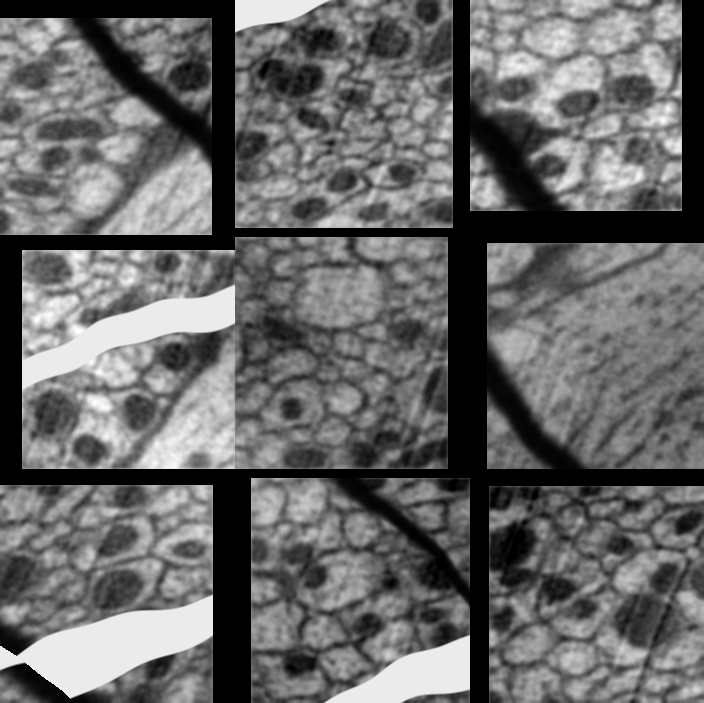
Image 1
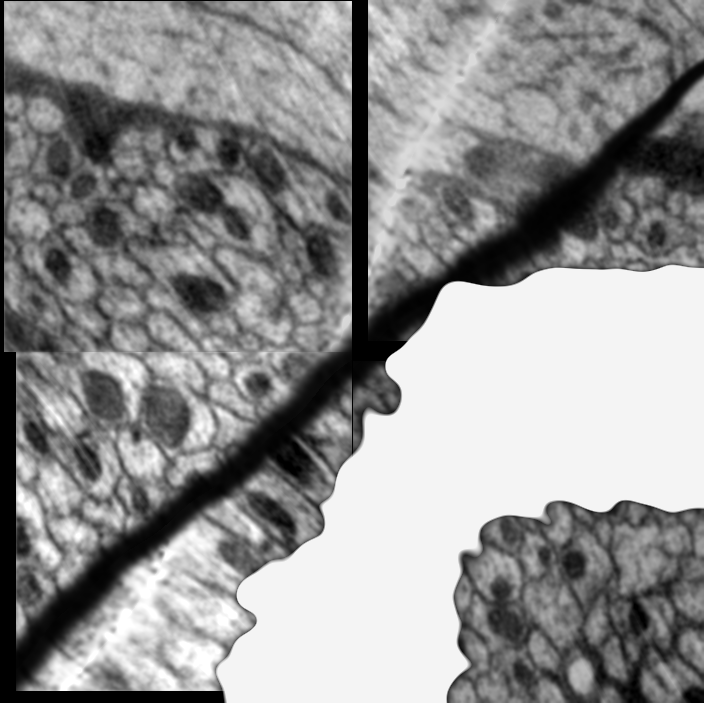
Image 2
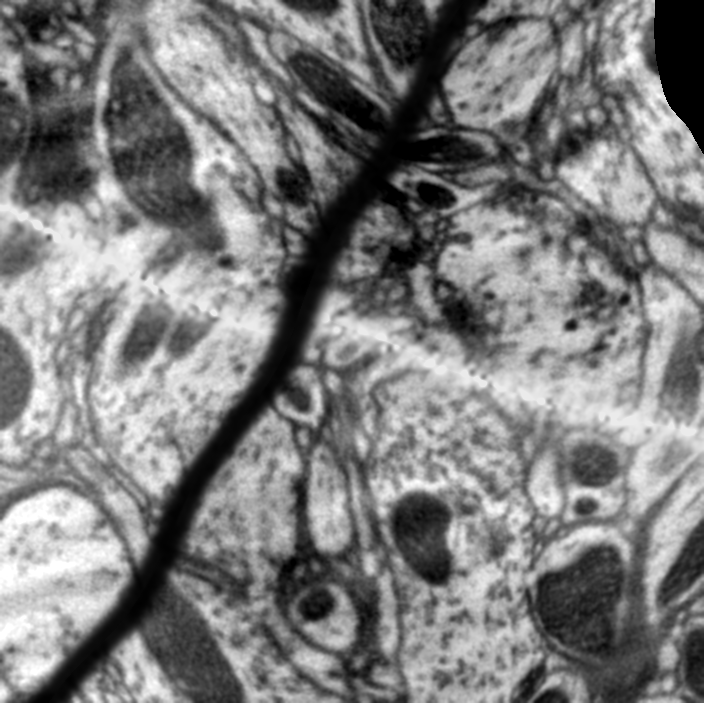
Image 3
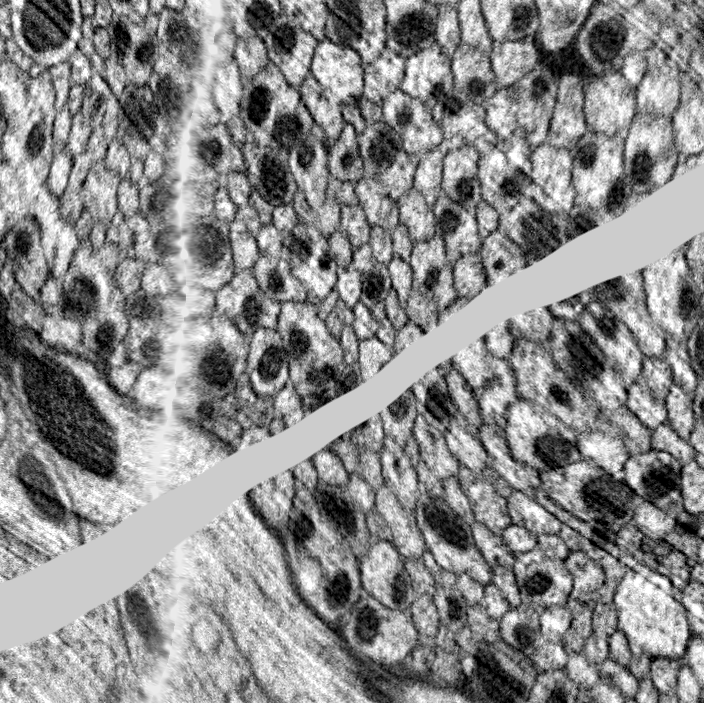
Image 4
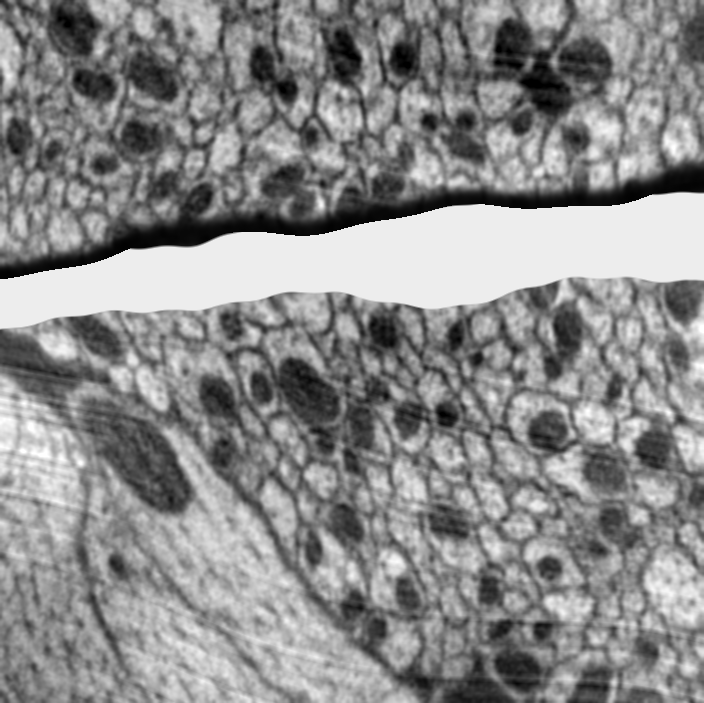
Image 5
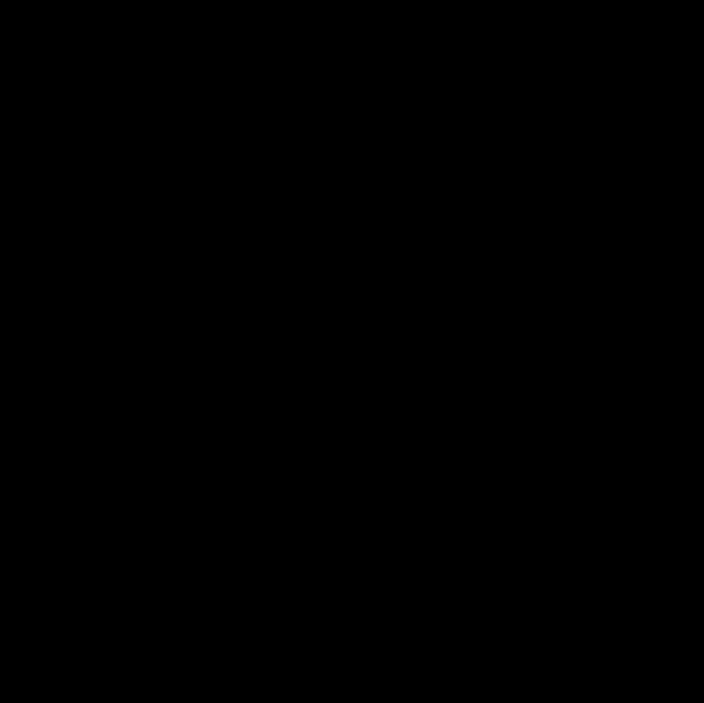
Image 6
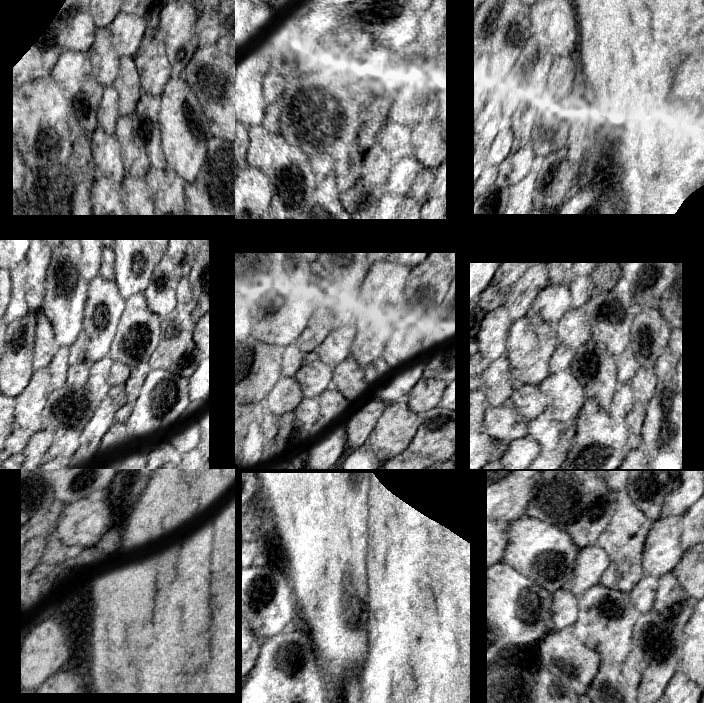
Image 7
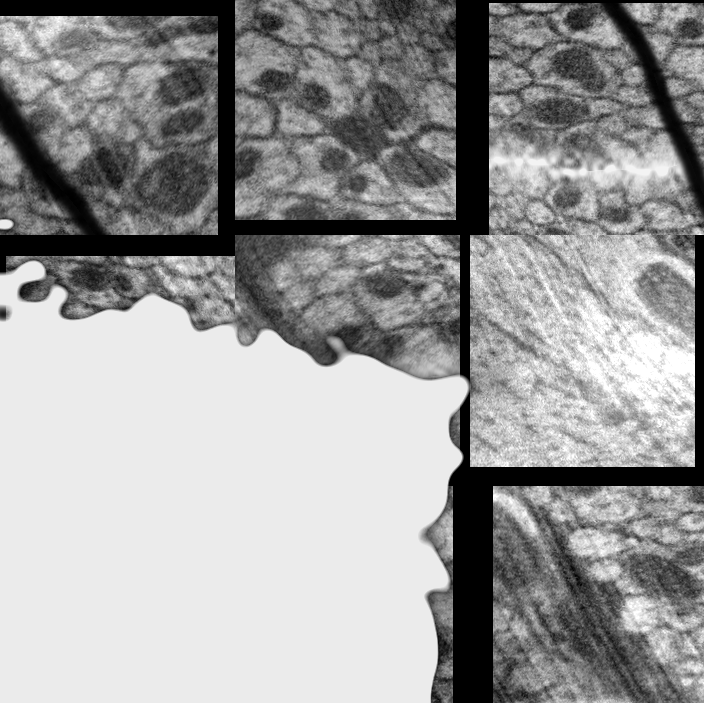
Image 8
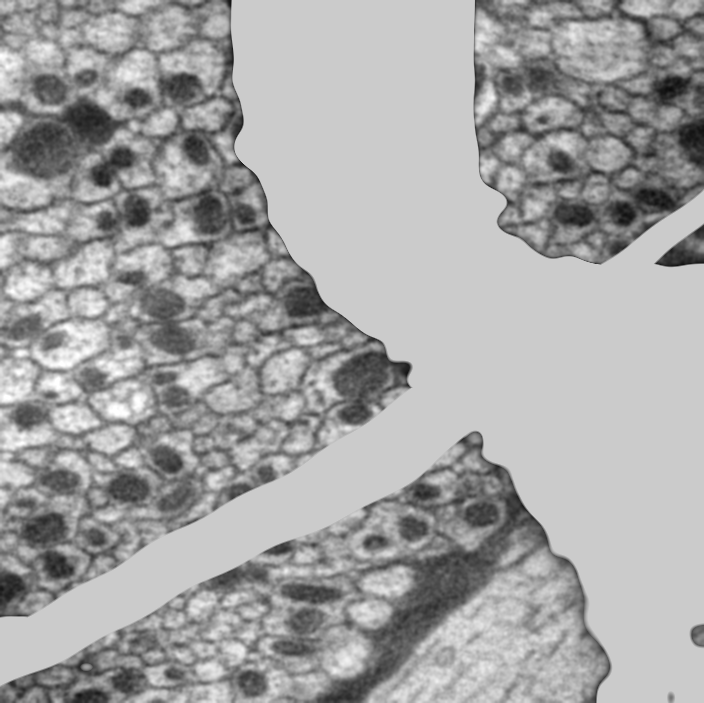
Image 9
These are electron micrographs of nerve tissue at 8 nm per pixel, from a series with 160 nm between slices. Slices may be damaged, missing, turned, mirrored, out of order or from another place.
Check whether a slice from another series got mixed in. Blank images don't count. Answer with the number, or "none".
3

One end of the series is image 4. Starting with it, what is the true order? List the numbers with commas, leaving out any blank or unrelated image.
4, 5, 8, 2, 9, 1, 7

